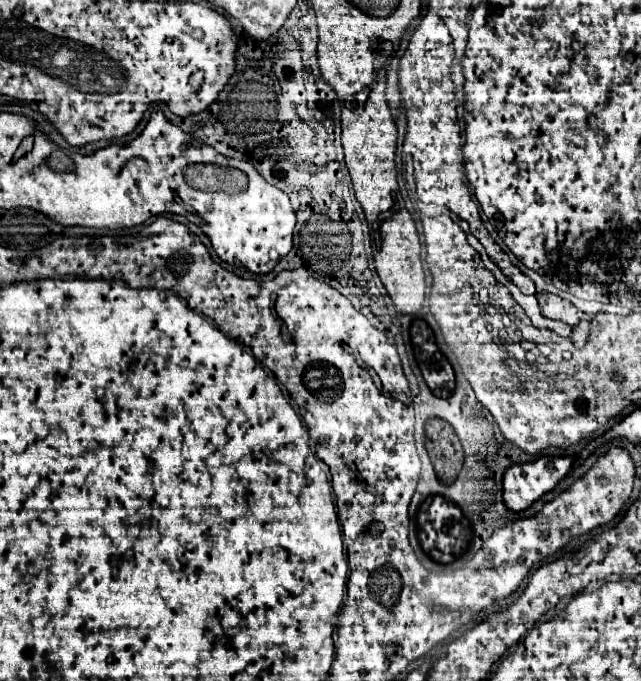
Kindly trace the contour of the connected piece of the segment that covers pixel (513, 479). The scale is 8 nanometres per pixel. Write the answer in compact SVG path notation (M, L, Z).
M542 456L530 463L516 463L504 473L504 503L512 511L530 507L542 493L556 487L574 464L571 457Z

